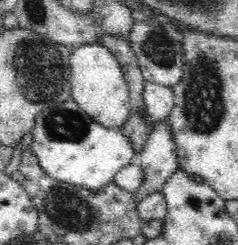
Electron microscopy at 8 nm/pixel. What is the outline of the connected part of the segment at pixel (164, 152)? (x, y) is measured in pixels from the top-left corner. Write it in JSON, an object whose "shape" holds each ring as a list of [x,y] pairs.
{"shape":[[[168,119],[153,124],[141,149],[140,160],[143,181],[138,192],[133,195],[135,204],[139,204],[147,195],[161,191],[165,181],[178,169],[178,155]]]}

